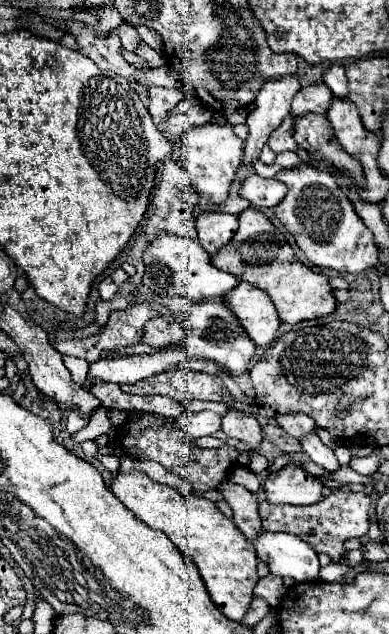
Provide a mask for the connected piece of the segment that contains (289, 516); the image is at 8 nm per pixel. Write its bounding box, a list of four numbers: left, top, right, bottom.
[259,490,371,560]

